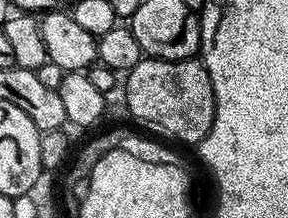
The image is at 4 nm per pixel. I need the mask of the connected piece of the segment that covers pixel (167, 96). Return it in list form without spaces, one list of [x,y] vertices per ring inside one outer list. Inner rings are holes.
[[[140,58],[132,70],[126,71],[127,110],[139,122],[144,122],[155,134],[175,142],[198,144],[209,132],[215,115],[215,97],[209,72],[195,58],[165,60]]]

